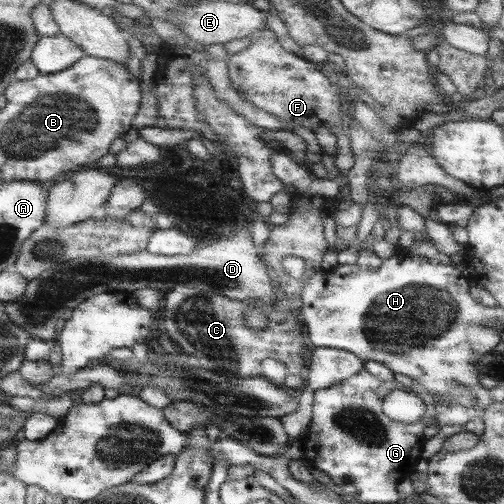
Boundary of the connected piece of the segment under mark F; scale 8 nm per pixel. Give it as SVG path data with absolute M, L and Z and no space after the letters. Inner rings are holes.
M266 27L249 35L248 39L249 46L229 56L227 65L231 86L241 92L247 102L277 118L282 130L307 128L315 132L325 128L336 132L343 127L339 111L341 90L319 71L317 64L299 54L286 52Z

